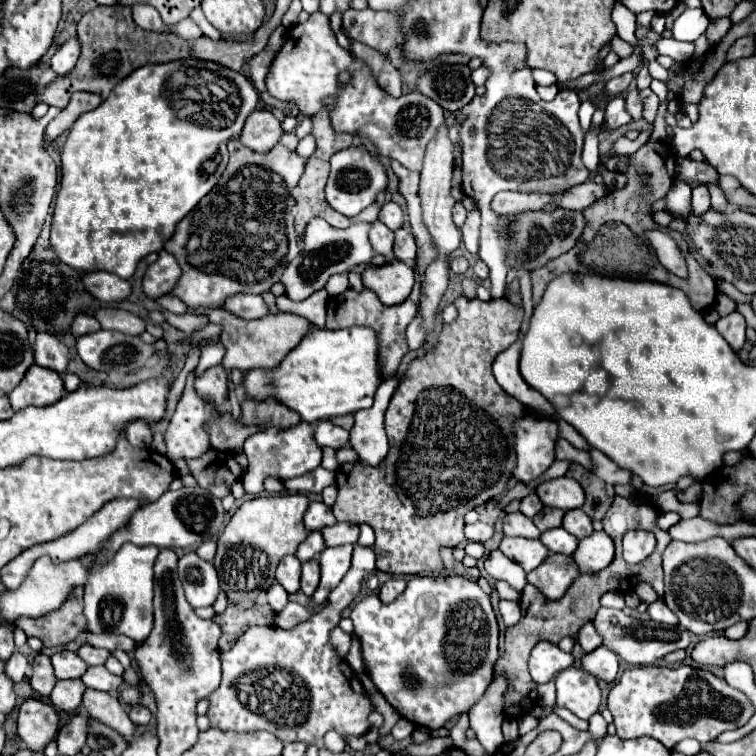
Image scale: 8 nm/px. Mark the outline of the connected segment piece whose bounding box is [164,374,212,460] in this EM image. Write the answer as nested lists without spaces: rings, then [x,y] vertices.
[[[192,374],[188,376],[184,394],[176,406],[176,412],[170,420],[170,426],[166,430],[166,456],[170,460],[176,458],[198,458],[202,452],[210,448],[208,434],[204,432],[202,424],[210,420],[210,408],[208,404],[196,394],[192,386]]]

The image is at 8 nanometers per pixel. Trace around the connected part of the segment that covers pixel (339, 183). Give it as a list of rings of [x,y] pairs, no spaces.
[[[354,144],[350,148],[344,148],[330,158],[330,176],[328,176],[328,184],[326,184],[326,200],[336,212],[340,212],[348,218],[358,216],[364,208],[368,208],[370,204],[376,202],[376,196],[380,192],[384,192],[386,186],[388,186],[388,178],[386,178],[384,166],[362,144]]]

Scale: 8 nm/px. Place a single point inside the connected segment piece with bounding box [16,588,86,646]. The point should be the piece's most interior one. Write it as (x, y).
(59, 627)

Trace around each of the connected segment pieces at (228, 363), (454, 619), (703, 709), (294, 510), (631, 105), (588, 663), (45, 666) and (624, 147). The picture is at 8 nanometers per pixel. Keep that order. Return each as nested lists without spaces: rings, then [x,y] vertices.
[[[220,308],[220,310],[208,310],[206,316],[210,318],[210,322],[220,322],[220,326],[224,326],[224,332],[220,334],[220,342],[226,348],[222,366],[226,370],[238,368],[240,372],[250,372],[256,368],[262,370],[276,368],[284,360],[284,356],[294,346],[298,346],[298,342],[302,340],[302,336],[308,332],[310,326],[306,318],[296,314],[268,314],[258,320],[242,320],[240,316],[234,316],[232,312]]]
[[[414,576],[414,578],[410,578],[406,590],[394,602],[384,604],[376,594],[364,596],[352,608],[350,618],[354,622],[354,632],[356,632],[356,636],[360,638],[360,644],[362,644],[362,658],[364,658],[366,674],[372,678],[374,686],[384,694],[384,698],[394,706],[394,710],[400,716],[404,716],[406,720],[414,722],[414,724],[426,726],[430,730],[442,728],[448,720],[460,716],[462,712],[468,712],[482,698],[482,692],[486,692],[486,688],[490,686],[490,682],[494,678],[492,670],[494,670],[494,664],[498,660],[498,624],[496,624],[496,616],[494,616],[488,594],[476,582],[472,582],[472,580],[464,578],[464,576]]]
[[[636,666],[624,670],[608,694],[608,710],[614,716],[616,734],[622,740],[654,736],[666,748],[672,748],[684,738],[706,744],[724,730],[744,726],[754,714],[748,698],[730,688],[724,678],[690,666]]]
[[[304,494],[286,496],[258,496],[242,502],[236,514],[230,518],[224,532],[218,536],[218,552],[214,558],[214,568],[220,578],[220,588],[226,592],[232,604],[256,602],[260,592],[266,592],[276,580],[274,570],[278,562],[294,554],[298,544],[308,536],[302,516],[308,508],[308,498]]]
[[[630,90],[626,94],[626,110],[632,114],[634,120],[638,120],[642,116],[642,104],[640,104],[640,96],[638,90]]]
[[[598,646],[596,650],[592,650],[580,658],[580,666],[582,666],[582,670],[590,672],[594,678],[598,678],[606,684],[614,684],[616,676],[618,676],[620,660],[606,646]]]
[[[36,654],[34,664],[32,664],[32,676],[30,676],[30,684],[32,688],[42,694],[42,696],[50,696],[54,684],[56,684],[56,676],[50,664],[50,658],[46,654]]]
[[[653,128],[642,131],[635,140],[629,140],[626,137],[619,138],[612,148],[614,154],[622,154],[622,156],[628,156],[634,154],[640,146],[646,143],[648,138],[652,134]]]

